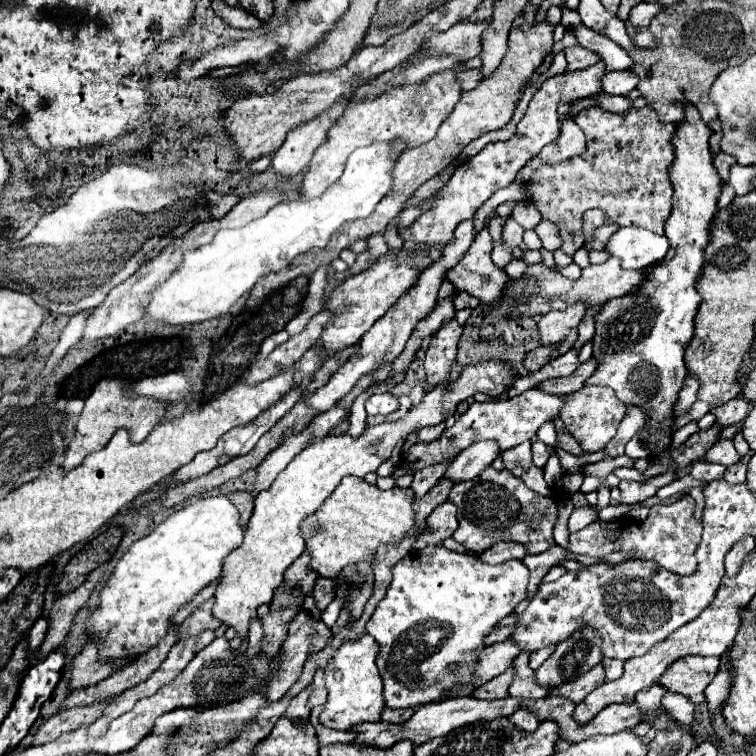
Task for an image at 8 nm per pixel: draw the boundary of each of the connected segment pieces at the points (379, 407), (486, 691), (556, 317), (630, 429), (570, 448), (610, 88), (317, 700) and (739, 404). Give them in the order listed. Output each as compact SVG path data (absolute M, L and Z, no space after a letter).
M390 392L374 394L366 400L366 412L368 414L390 414L396 408L398 408L398 400Z
M508 668L504 674L492 678L490 682L482 684L480 688L474 690L472 696L476 698L482 698L482 700L494 700L494 698L506 698L508 696L508 688L510 688L510 682L514 678L516 670L514 668Z
M576 302L566 310L548 312L540 316L538 330L542 344L556 344L556 356L564 354L568 348L574 346L578 338L578 324L586 314L586 304Z
M628 406L626 408L626 416L618 426L616 438L612 438L612 442L606 446L608 456L622 456L624 454L624 446L630 442L632 436L636 436L644 426L648 424L648 412L640 406Z
M568 432L560 434L560 436L558 436L558 442L560 442L562 450L566 450L566 452L570 452L570 454L574 454L574 456L584 456L584 450L580 450L580 444L578 444Z
M608 72L604 76L604 92L614 96L628 96L636 86L640 78L634 72Z
M318 668L316 674L314 674L314 692L308 698L308 708L324 704L326 698L328 698L328 690L326 690L326 684L324 684L324 670Z
M734 398L722 406L716 406L714 410L710 410L716 416L716 422L720 422L720 426L732 426L732 424L740 424L746 414L748 414L748 400L744 398Z

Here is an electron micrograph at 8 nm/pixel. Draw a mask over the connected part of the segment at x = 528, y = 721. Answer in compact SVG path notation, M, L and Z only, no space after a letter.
M526 706L518 708L510 718L512 718L512 722L516 722L516 726L520 726L522 730L528 730L528 732L536 730L536 726L538 726L538 720L536 720L534 712L530 708L526 708Z

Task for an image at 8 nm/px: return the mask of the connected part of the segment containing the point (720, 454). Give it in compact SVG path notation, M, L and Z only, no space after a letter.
M720 438L708 452L706 452L706 460L708 462L716 462L716 464L736 464L740 460L740 454L734 448L734 442L730 438Z

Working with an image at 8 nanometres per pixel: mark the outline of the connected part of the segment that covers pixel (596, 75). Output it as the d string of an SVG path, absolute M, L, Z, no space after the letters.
M598 62L594 66L588 66L584 70L576 70L576 72L568 72L564 76L554 76L554 78L546 78L540 86L540 90L532 96L526 114L522 116L522 120L516 126L516 132L510 140L506 142L494 142L484 146L476 156L472 156L470 160L466 160L464 164L460 164L452 178L448 180L446 188L440 190L440 198L436 200L436 206L432 206L432 210L428 210L428 214L424 214L424 218L418 218L408 230L404 230L404 234L400 234L404 240L408 242L418 242L418 244L442 244L452 240L454 228L456 224L460 224L464 218L472 218L474 212L500 188L506 188L518 174L518 170L522 166L528 164L528 160L536 158L540 154L540 150L546 144L552 144L558 140L560 136L560 118L556 108L560 104L572 104L580 98L586 96L598 96L602 94L602 76L606 74L606 66L604 62Z

